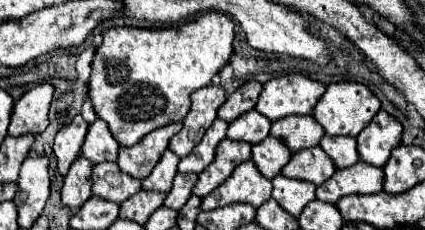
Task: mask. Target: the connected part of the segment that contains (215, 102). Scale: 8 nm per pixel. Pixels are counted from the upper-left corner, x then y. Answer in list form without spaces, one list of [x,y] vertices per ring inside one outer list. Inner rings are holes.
[[[206,85],[192,95],[192,107],[184,119],[184,127],[180,133],[176,133],[170,139],[170,151],[174,151],[178,157],[186,157],[202,139],[206,129],[216,119],[218,107],[226,101],[226,93],[222,87]]]

